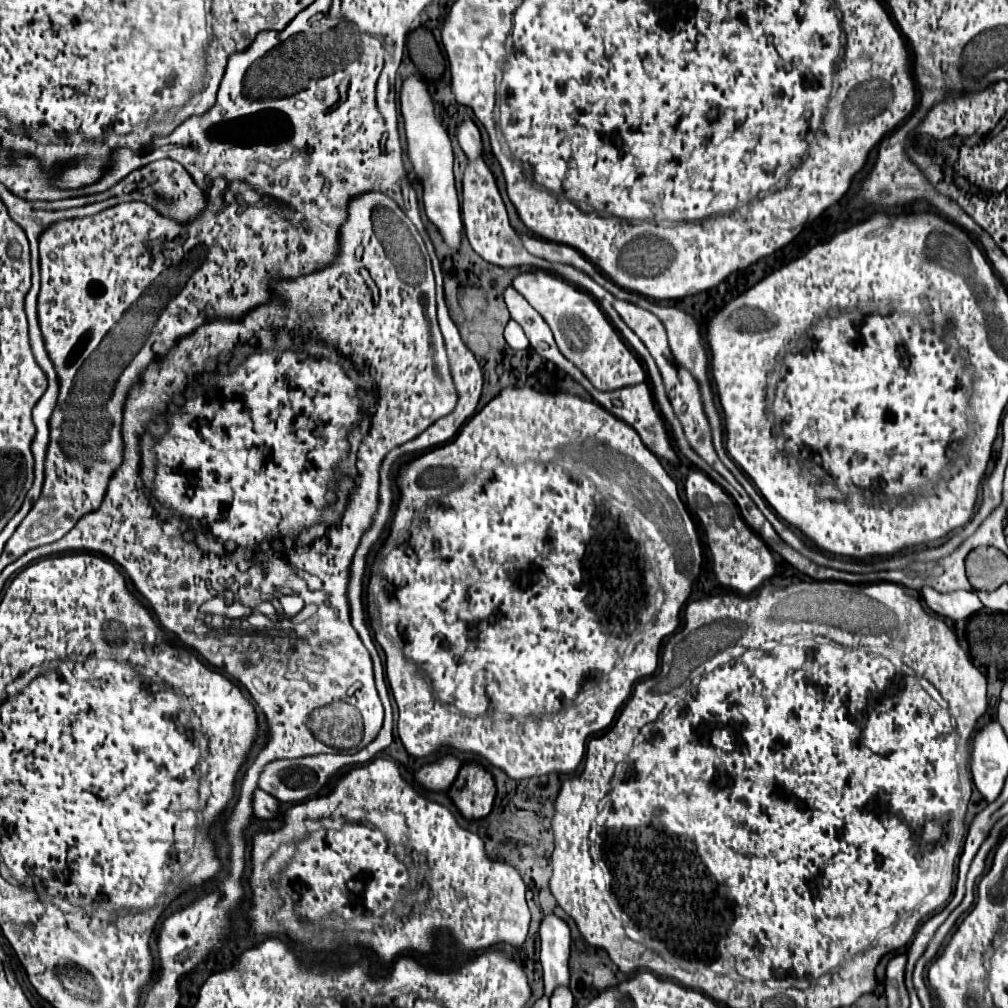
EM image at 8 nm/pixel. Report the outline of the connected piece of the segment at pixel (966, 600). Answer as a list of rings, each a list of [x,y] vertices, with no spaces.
[[[923,586],[923,598],[927,602],[927,606],[947,618],[959,620],[959,618],[969,618],[971,614],[979,612],[983,608],[981,600],[977,598],[975,592],[967,592],[967,590],[955,590],[955,592],[947,592],[941,594],[937,590],[933,590],[931,586]]]

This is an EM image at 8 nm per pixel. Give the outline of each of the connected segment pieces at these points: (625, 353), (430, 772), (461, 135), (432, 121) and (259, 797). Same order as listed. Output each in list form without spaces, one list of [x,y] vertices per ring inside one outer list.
[[[545,270],[521,272],[513,280],[513,288],[519,294],[523,294],[523,298],[543,316],[543,320],[553,330],[561,354],[567,360],[571,360],[591,380],[591,384],[597,390],[607,392],[607,390],[623,388],[627,384],[639,384],[645,380],[645,372],[639,360],[623,342],[619,332],[611,326],[611,322],[601,312],[597,302],[591,296],[587,296],[585,290]]]
[[[445,754],[441,758],[437,758],[435,762],[421,766],[419,772],[415,774],[415,780],[419,784],[423,784],[427,790],[445,790],[453,784],[453,780],[459,772],[459,766],[461,766],[461,762],[455,756]]]
[[[461,116],[461,122],[457,126],[457,140],[469,160],[481,156],[481,134],[469,116]]]
[[[411,76],[403,82],[401,114],[405,118],[407,156],[409,156],[409,162],[415,170],[415,174],[419,176],[419,180],[423,184],[423,206],[425,206],[427,218],[437,226],[445,244],[453,252],[459,252],[463,224],[461,224],[461,214],[459,214],[459,196],[457,196],[455,180],[453,180],[451,140],[447,136],[447,130],[437,122],[437,118],[433,114],[433,102],[429,96],[429,86],[419,76]]]
[[[255,790],[253,794],[253,812],[259,818],[275,818],[279,814],[279,800],[263,790]]]

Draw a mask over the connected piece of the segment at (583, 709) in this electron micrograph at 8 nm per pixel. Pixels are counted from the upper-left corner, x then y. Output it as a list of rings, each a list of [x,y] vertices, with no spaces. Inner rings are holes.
[[[505,388],[481,412],[477,412],[451,442],[433,448],[421,454],[419,458],[411,460],[407,466],[403,466],[397,484],[401,490],[401,500],[389,525],[389,536],[372,565],[367,594],[370,593],[372,601],[377,601],[372,602],[372,612],[369,613],[372,619],[369,620],[370,627],[377,643],[385,652],[385,672],[389,688],[399,708],[397,730],[403,746],[411,756],[419,758],[439,750],[441,746],[453,746],[463,752],[475,752],[487,758],[493,766],[505,770],[507,776],[515,780],[541,776],[549,772],[573,772],[585,754],[585,740],[611,724],[617,708],[629,698],[631,688],[639,678],[651,676],[655,672],[659,644],[679,626],[681,606],[691,594],[693,580],[699,576],[703,552],[695,524],[679,498],[675,480],[667,474],[657,456],[645,448],[639,434],[623,420],[611,416],[599,404],[563,392],[539,392],[535,388]],[[475,460],[481,460],[481,466],[483,460],[491,462],[487,464],[489,468],[483,470],[481,466],[477,468],[479,462]],[[595,674],[605,674],[605,678],[597,676],[599,680],[595,694],[587,696],[581,704],[573,704],[573,698],[579,694],[581,684],[585,682],[583,678],[591,680]]]

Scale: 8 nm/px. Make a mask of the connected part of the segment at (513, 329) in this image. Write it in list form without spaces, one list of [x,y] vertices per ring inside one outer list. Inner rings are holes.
[[[515,320],[507,322],[507,326],[505,326],[505,340],[507,340],[507,344],[513,350],[525,350],[525,348],[529,348],[529,340],[527,340],[523,328]]]

